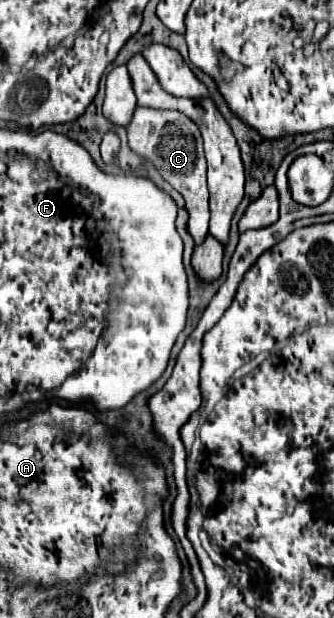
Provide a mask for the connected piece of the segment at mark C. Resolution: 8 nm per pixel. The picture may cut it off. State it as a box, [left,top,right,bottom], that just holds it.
[127,106,209,216]

